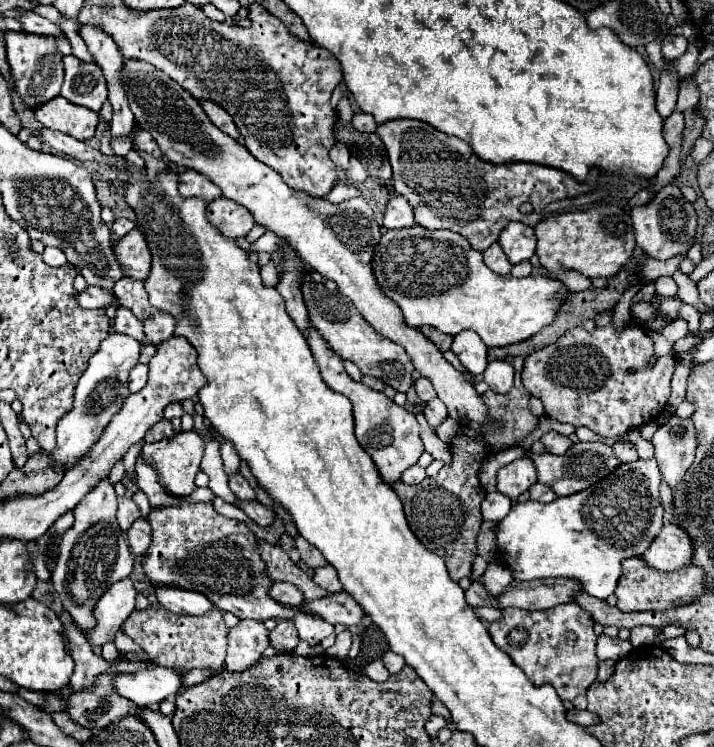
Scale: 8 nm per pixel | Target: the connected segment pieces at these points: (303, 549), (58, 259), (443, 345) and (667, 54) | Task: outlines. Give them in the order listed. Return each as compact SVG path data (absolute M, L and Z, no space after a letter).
M296 536L294 540L296 540L296 550L300 552L300 558L302 558L310 568L320 568L320 566L326 566L326 564L328 564L326 558L324 558L312 544L304 542L304 538Z
M46 248L42 252L42 258L44 258L44 262L48 266L64 266L68 262L66 256L64 256L64 252L60 248Z
M422 328L422 334L428 338L428 340L432 340L440 350L450 350L450 346L452 346L452 338L448 338L448 334L440 334L438 330L432 330L432 328Z
M670 34L662 42L662 54L666 60L676 60L686 52L686 46L688 46L688 40L684 36Z

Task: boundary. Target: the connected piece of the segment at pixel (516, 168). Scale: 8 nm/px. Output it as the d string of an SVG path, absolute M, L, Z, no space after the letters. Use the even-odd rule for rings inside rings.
M390 120L380 124L376 134L388 150L394 172L394 192L410 202L416 224L428 230L444 228L458 232L478 252L498 242L508 222L536 226L546 204L588 192L600 178L600 172L592 170L588 180L580 184L570 174L540 164L490 164L480 160L460 138L442 134L420 120ZM524 202L532 204L532 214L518 212L518 206Z

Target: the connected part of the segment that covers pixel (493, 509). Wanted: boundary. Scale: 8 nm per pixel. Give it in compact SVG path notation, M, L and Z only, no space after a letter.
M502 492L486 494L486 498L482 500L482 516L484 516L484 520L498 522L508 514L510 508L512 508L512 500L508 496L504 496Z

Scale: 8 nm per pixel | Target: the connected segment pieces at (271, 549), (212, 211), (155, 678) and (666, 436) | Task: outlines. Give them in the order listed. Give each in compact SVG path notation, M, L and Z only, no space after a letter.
M258 538L258 552L260 552L262 560L266 562L268 576L274 582L290 582L290 584L298 586L300 592L304 594L306 602L328 596L328 592L320 590L320 586L316 586L314 580L304 570L300 570L278 544L274 546L274 544Z
M216 198L210 202L208 220L228 238L244 238L256 224L244 206L226 198Z
M144 668L132 674L118 674L112 682L114 692L132 700L136 706L150 706L178 694L184 672L168 668Z
M672 416L664 426L656 430L652 444L662 478L670 488L676 488L688 466L694 462L696 430L692 420Z

